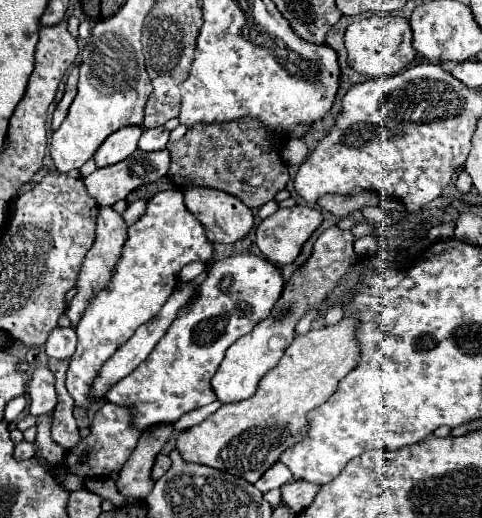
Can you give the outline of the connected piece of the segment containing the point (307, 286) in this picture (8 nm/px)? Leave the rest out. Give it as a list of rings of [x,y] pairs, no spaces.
[[[337,226],[326,228],[314,242],[314,252],[310,260],[298,272],[294,272],[290,284],[284,288],[284,294],[276,302],[272,314],[266,320],[262,320],[250,334],[238,338],[238,342],[230,346],[230,350],[226,352],[226,358],[222,360],[222,364],[218,366],[216,374],[210,380],[214,394],[222,404],[246,400],[256,392],[260,378],[278,364],[284,350],[294,340],[294,328],[298,320],[302,318],[302,314],[310,306],[320,310],[320,306],[324,304],[324,296],[340,282],[342,274],[356,264],[352,240],[354,240],[352,232],[346,232]]]

